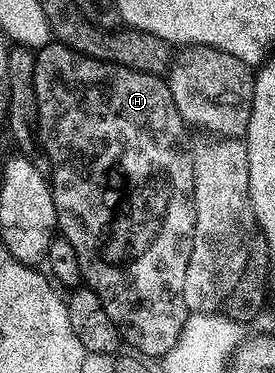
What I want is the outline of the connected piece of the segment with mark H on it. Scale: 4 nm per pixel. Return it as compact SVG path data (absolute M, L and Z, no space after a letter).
M59 41L39 48L35 56L38 143L52 162L50 186L59 234L74 245L81 280L98 293L98 301L120 330L121 340L141 356L163 356L182 333L190 314L186 297L182 297L196 220L189 128L174 105L167 82L159 75L106 63L72 51Z

